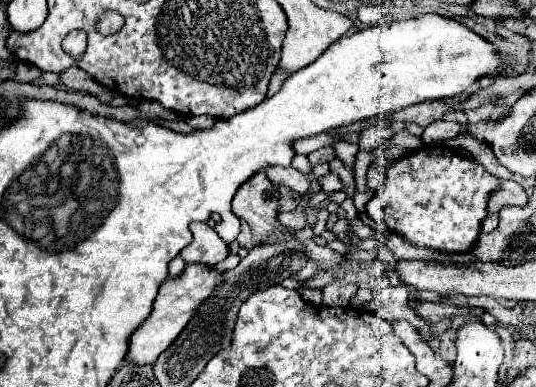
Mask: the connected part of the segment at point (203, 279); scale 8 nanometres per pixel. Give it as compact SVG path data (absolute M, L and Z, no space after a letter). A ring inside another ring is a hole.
M186 264L184 272L178 278L168 278L154 300L152 314L148 320L132 334L130 348L128 348L128 360L136 364L148 364L156 362L156 358L178 338L178 334L186 328L186 324L196 316L200 304L216 292L216 288L224 282L224 272L218 272L216 268L204 268L202 264Z

